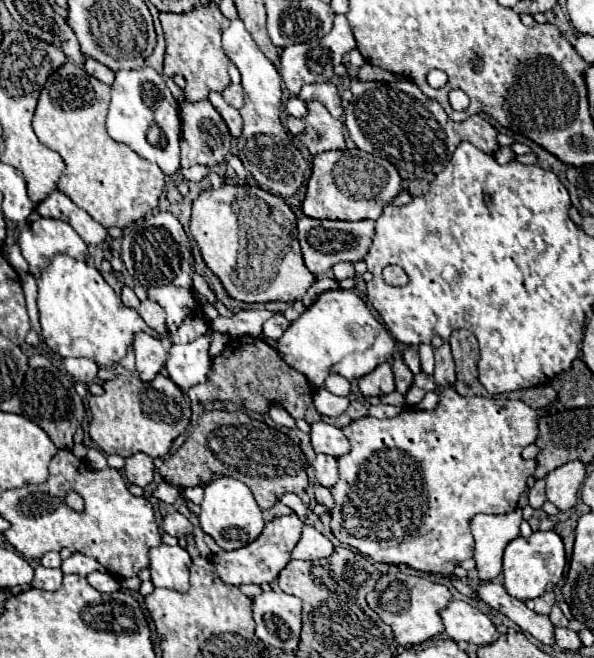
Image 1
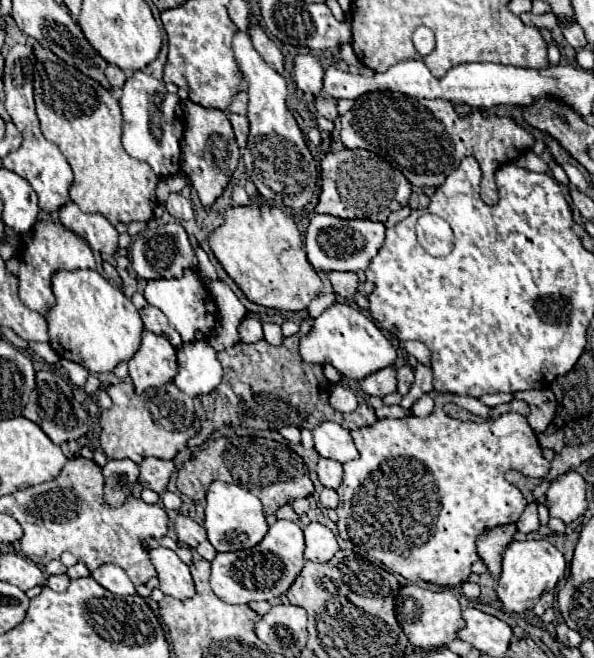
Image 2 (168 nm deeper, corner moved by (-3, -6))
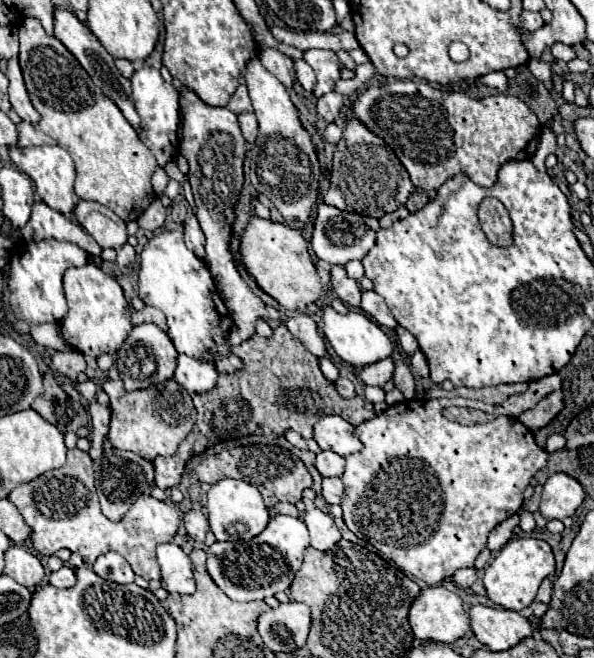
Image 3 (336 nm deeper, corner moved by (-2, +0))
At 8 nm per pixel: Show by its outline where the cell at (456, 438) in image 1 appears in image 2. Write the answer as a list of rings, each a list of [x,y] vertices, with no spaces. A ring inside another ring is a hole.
[[[439,393],[435,397],[435,411],[427,417],[409,415],[405,419],[377,419],[371,427],[353,429],[351,437],[361,457],[343,465],[343,483],[337,489],[337,529],[343,539],[387,565],[391,573],[409,581],[427,581],[443,587],[467,581],[471,565],[479,559],[475,537],[481,531],[517,523],[519,515],[527,507],[521,491],[505,481],[505,471],[519,469],[527,477],[543,477],[549,471],[549,461],[541,455],[541,447],[527,417],[505,413],[499,419],[485,419],[481,423],[457,421],[443,411],[447,401],[449,395]]]

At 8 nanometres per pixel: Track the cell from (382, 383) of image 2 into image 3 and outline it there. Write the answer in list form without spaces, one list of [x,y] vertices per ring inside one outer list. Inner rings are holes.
[[[382,359],[382,361],[376,361],[372,365],[366,365],[362,371],[360,371],[360,379],[366,383],[366,385],[376,385],[376,387],[384,387],[386,381],[390,381],[394,375],[394,363],[392,359]]]

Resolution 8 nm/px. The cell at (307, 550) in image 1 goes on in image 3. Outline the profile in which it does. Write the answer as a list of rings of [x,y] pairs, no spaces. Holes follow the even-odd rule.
[[[314,507],[314,509],[308,509],[302,519],[310,531],[310,545],[314,549],[328,551],[332,545],[340,541],[340,531],[332,521],[332,517],[328,517],[328,513]]]

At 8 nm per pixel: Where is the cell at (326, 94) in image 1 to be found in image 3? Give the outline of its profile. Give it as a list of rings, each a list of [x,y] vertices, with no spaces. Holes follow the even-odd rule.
[[[330,91],[330,93],[322,95],[322,97],[318,99],[318,103],[316,103],[318,115],[324,117],[328,123],[338,121],[342,107],[344,107],[344,97],[342,97],[340,93],[336,93],[336,91]]]

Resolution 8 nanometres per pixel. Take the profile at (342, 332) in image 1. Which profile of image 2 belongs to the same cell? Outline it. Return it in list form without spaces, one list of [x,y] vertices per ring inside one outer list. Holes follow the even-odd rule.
[[[335,301],[313,321],[311,331],[299,341],[299,355],[305,363],[319,363],[321,367],[331,363],[343,377],[357,381],[393,365],[397,359],[397,351],[383,331],[357,307],[343,301]]]

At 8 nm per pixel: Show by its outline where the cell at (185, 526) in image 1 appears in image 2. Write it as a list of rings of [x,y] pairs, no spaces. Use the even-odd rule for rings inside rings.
[[[179,515],[179,517],[175,519],[173,531],[175,531],[179,543],[185,543],[185,545],[189,545],[189,547],[193,547],[193,549],[207,539],[205,529],[203,529],[199,523],[195,523],[191,517],[185,517],[185,515]]]

